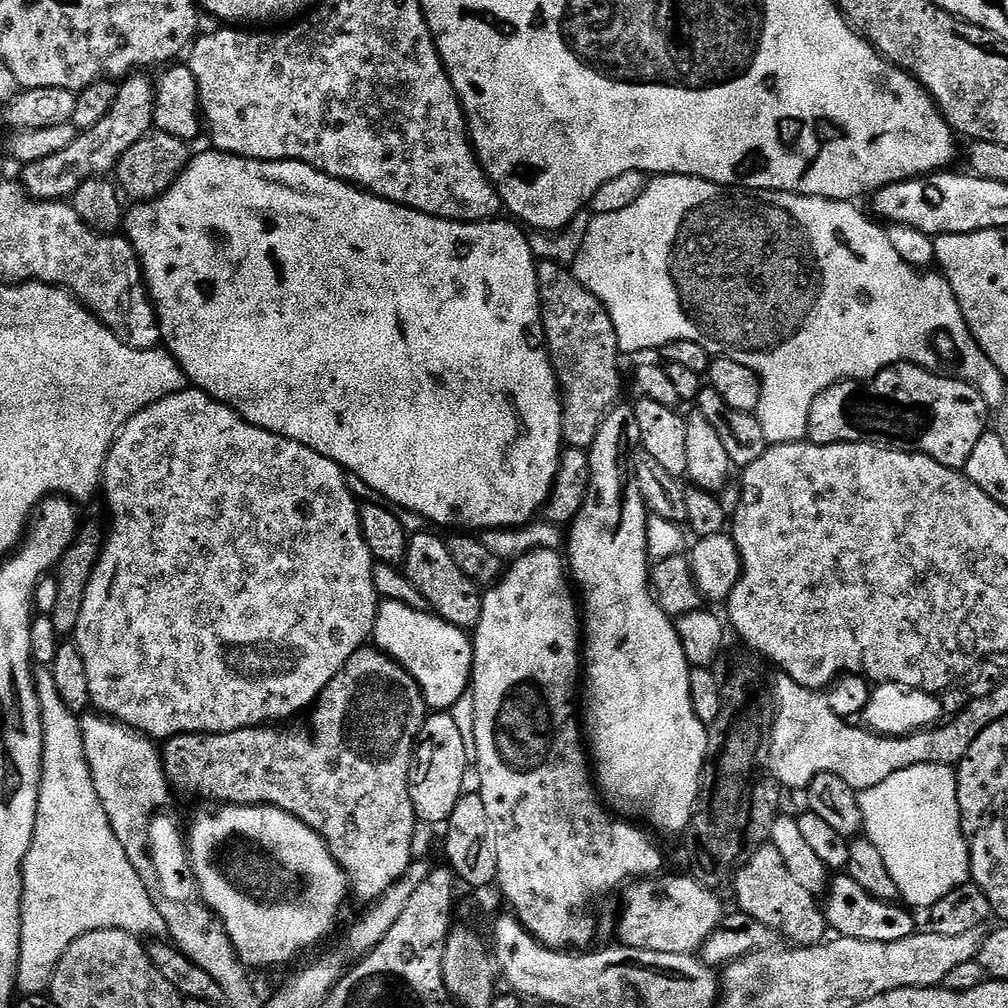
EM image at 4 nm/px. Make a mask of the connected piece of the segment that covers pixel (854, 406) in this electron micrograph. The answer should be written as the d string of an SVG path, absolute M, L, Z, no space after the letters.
M901 362L884 368L871 380L846 380L830 386L825 392L818 394L818 398L814 398L814 406L810 406L807 439L813 444L842 444L859 441L860 432L873 432L876 436L893 436L900 443L897 445L901 449L915 449L942 466L963 469L978 443L978 438L982 438L982 434L989 431L990 409L982 394L967 380L951 380L948 376L935 376L936 374L919 364Z

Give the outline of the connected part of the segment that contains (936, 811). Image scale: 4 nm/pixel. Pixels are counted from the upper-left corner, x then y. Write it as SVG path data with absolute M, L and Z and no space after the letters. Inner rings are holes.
M919 764L898 770L898 774L890 774L886 782L863 789L859 797L863 831L871 844L878 846L878 854L882 854L886 870L890 870L890 878L894 878L894 886L898 886L900 900L905 905L931 910L938 901L946 898L946 894L950 894L950 890L969 883L972 863L968 861L968 843L964 841L964 831L960 828L956 773L949 765Z

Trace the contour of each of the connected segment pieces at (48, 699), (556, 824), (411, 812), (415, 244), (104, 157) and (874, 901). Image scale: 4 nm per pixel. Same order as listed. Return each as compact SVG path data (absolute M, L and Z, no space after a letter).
M51 671L35 673L36 693L42 714L44 745L42 746L42 782L38 794L38 818L34 826L34 838L30 854L24 863L24 893L22 894L22 958L18 966L16 987L24 994L44 994L49 991L52 976L60 960L82 934L94 930L122 930L141 938L168 936L166 918L162 918L153 893L138 878L138 870L130 866L122 842L106 818L104 804L94 790L94 778L86 762L84 739L80 729L80 716L71 712L54 687Z
M539 548L528 552L525 556L519 556L517 560L507 565L504 575L483 593L483 598L482 614L480 621L476 623L472 640L470 690L474 694L474 738L476 739L474 768L475 771L476 768L480 771L478 791L482 802L486 802L486 811L490 813L490 822L494 822L494 834L498 838L496 884L501 897L512 903L511 911L516 919L541 944L557 950L567 948L584 950L591 945L588 943L596 936L596 920L588 913L592 899L595 896L604 896L607 892L614 891L615 888L623 889L629 882L635 882L641 878L652 878L663 873L665 871L664 856L660 853L659 846L647 836L649 833L643 827L609 811L603 799L598 795L594 776L590 771L590 756L586 751L585 741L582 739L581 725L578 723L578 685L582 680L582 612L578 607L569 573L566 571L565 557L554 548Z
M365 646L360 648L348 659L346 666L338 670L338 674L326 686L326 690L321 694L311 709L312 725L308 732L303 732L300 728L284 728L279 732L276 726L261 726L259 728L243 728L237 732L217 732L215 734L201 734L189 732L171 737L163 745L162 759L164 762L164 772L168 776L169 785L180 792L185 792L188 796L201 796L204 802L219 802L220 804L259 804L270 808L280 808L283 812L288 812L294 818L298 818L310 830L317 832L328 844L328 849L337 862L342 866L342 870L348 876L350 892L353 897L360 900L374 902L406 874L406 870L411 866L414 853L412 853L412 843L416 840L416 827L418 821L414 802L410 802L410 790L408 789L408 775L412 773L412 753L416 750L416 739L424 725L424 719L430 714L427 702L424 700L422 690L418 686L416 679L409 674L399 662L392 657L381 652L375 646Z
M207 150L201 156L193 155L189 159L188 167L179 178L168 187L167 192L157 196L154 200L133 203L123 217L123 231L126 239L134 246L136 257L144 271L144 278L148 282L148 290L152 293L152 302L156 306L156 320L160 324L160 338L169 352L183 370L187 383L213 396L219 404L233 408L243 420L248 420L267 432L290 438L326 458L340 465L345 473L357 476L372 492L377 492L381 501L405 508L424 520L429 520L437 529L448 530L487 530L490 528L518 528L527 524L532 516L541 511L552 494L552 483L560 469L562 449L565 447L562 434L562 393L556 382L556 371L552 368L552 360L548 357L548 344L544 341L544 326L540 323L540 291L536 277L536 257L531 252L529 237L519 223L507 224L504 218L493 218L487 222L461 222L459 220L439 220L436 216L427 216L413 208L395 204L392 200L384 200L375 196L373 192L366 192L355 184L348 184L345 180L336 180L319 172L314 166L303 164L301 160L251 160L245 156L231 156L228 152Z
M132 74L117 87L114 106L110 114L98 122L98 126L81 131L66 150L54 154L51 158L42 158L42 162L23 165L22 183L24 189L36 200L58 200L61 202L72 198L83 183L93 177L107 177L115 173L118 162L134 142L153 131L156 119L156 86L153 77L148 74Z
M847 874L837 876L840 877L837 880L835 877L831 881L826 892L828 905L825 903L822 908L829 929L837 937L845 936L862 942L902 942L902 938L916 935L918 925L911 916L913 913L907 907L866 894L866 890L862 890L862 886L858 886L858 882L854 882L854 878L850 878Z

